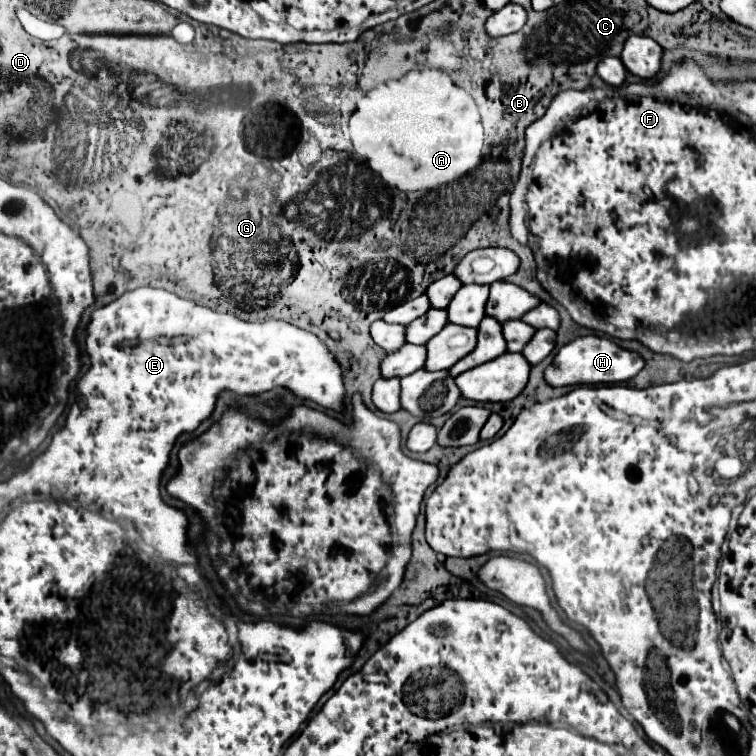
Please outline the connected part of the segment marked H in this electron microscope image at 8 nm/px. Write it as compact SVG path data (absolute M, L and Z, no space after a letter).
M586 335L570 341L564 345L554 361L544 369L544 381L550 387L568 387L568 385L598 385L598 383L620 383L632 379L640 369L644 361L636 355L630 353L622 347L618 347L614 341L596 337L596 335Z

